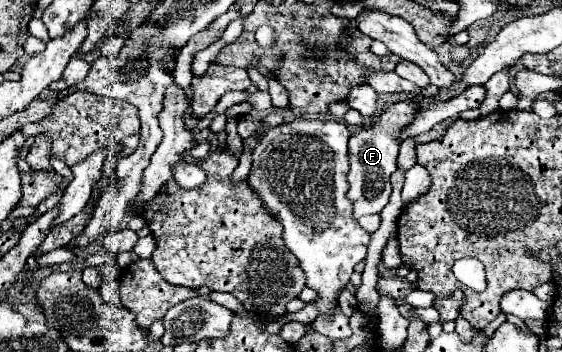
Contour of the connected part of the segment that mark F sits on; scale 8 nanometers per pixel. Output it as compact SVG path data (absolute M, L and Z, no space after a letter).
M418 100L394 102L378 114L372 128L360 130L350 136L350 172L348 172L350 190L348 190L348 198L354 202L354 216L356 218L360 218L364 214L380 212L388 204L388 198L392 192L390 176L396 170L400 134L414 120L418 108L420 108Z

